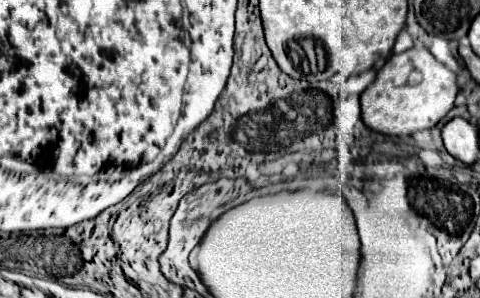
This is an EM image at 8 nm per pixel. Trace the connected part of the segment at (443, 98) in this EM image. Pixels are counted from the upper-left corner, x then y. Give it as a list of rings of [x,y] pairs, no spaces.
[[[413,47],[405,53],[391,55],[377,73],[377,79],[361,95],[361,117],[373,131],[385,135],[411,135],[435,127],[455,107],[455,97],[459,93],[457,75],[425,47]]]

